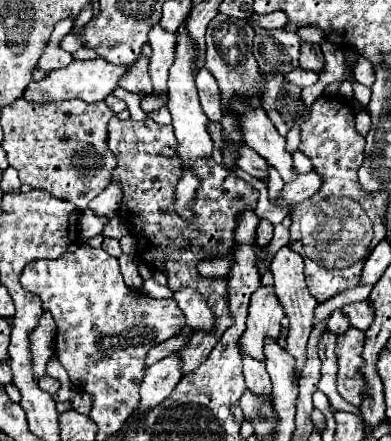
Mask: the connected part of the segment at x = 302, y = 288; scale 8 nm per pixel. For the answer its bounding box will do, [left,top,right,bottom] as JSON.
[271,246,315,372]

